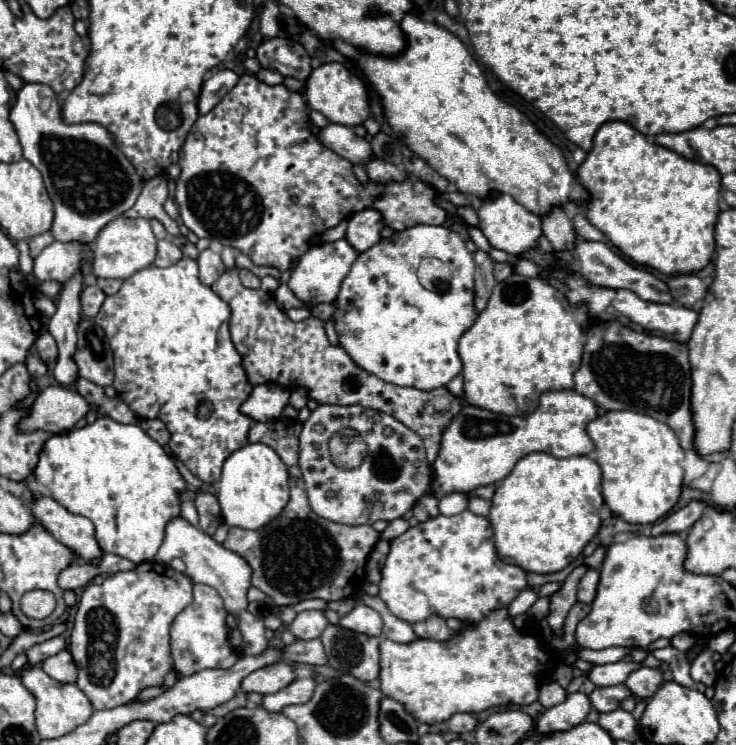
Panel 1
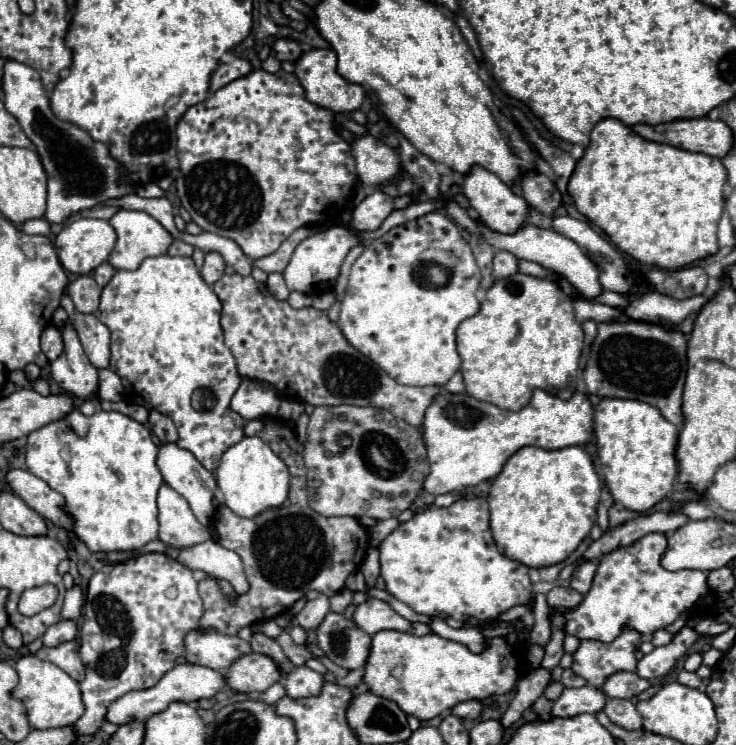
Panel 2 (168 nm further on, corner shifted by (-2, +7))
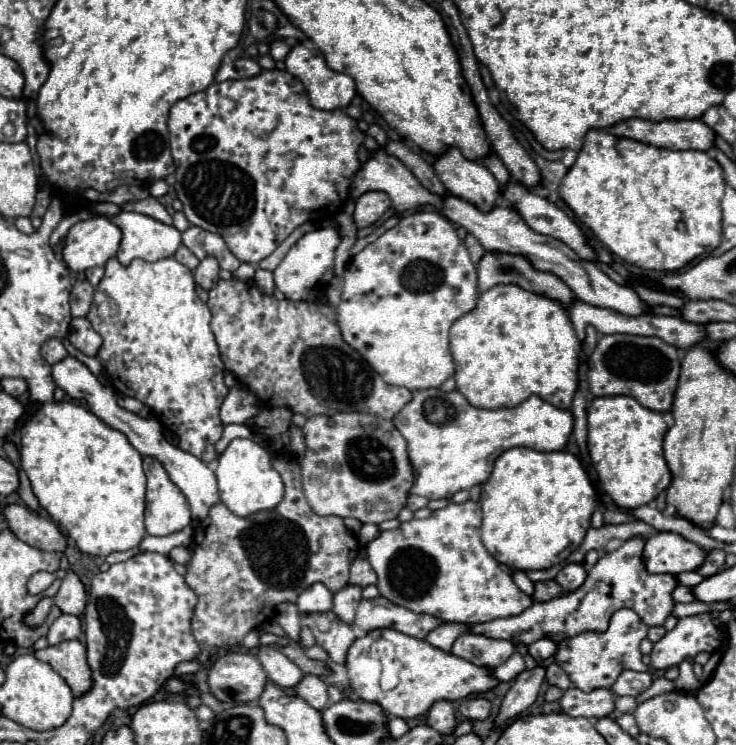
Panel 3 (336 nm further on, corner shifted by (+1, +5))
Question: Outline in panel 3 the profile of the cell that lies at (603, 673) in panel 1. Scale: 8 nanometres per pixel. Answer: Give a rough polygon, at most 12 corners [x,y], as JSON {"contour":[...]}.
{"contour":[[631,609],[605,633],[559,643],[555,663],[581,691],[611,687],[621,671],[649,671],[647,625]]}

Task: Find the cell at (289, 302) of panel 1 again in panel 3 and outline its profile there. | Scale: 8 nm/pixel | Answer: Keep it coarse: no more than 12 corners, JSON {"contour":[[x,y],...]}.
{"contour":[[257,269],[255,285],[261,293],[273,295],[273,273]]}

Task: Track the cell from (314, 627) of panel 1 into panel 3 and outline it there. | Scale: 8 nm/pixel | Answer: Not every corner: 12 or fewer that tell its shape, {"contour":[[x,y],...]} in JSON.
{"contour":[[315,583],[299,595],[301,615],[329,611],[333,593]]}

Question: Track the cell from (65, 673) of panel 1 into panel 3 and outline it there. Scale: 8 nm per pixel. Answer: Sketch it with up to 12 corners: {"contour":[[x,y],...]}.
{"contour":[[81,641],[35,651],[67,681],[75,697],[91,689]]}

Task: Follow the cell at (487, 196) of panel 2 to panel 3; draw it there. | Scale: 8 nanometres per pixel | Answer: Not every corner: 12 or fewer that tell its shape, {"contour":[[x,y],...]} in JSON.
{"contour":[[457,147],[437,159],[449,193],[479,211],[497,207],[501,185]]}

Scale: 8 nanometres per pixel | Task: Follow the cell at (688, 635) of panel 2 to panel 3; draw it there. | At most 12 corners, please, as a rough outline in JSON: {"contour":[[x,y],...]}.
{"contour":[[709,613],[683,617],[653,645],[651,667],[669,669],[719,647]]}

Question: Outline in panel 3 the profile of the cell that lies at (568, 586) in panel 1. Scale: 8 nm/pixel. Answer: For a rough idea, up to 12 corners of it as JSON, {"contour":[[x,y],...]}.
{"contour":[[545,667],[519,673],[495,725],[503,727],[537,699]]}

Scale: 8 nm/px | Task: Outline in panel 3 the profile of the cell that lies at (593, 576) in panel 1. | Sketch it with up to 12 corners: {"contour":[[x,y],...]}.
{"contour":[[569,563],[555,581],[565,591],[577,591],[585,583],[583,563]]}

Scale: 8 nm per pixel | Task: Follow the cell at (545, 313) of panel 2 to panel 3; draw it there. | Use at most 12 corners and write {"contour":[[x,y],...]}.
{"contour":[[495,285],[451,325],[473,407],[577,393],[567,309]]}

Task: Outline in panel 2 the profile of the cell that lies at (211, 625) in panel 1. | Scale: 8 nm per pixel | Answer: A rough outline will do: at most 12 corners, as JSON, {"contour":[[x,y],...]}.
{"contour":[[216,631],[186,635],[186,661],[226,671],[250,645]]}

